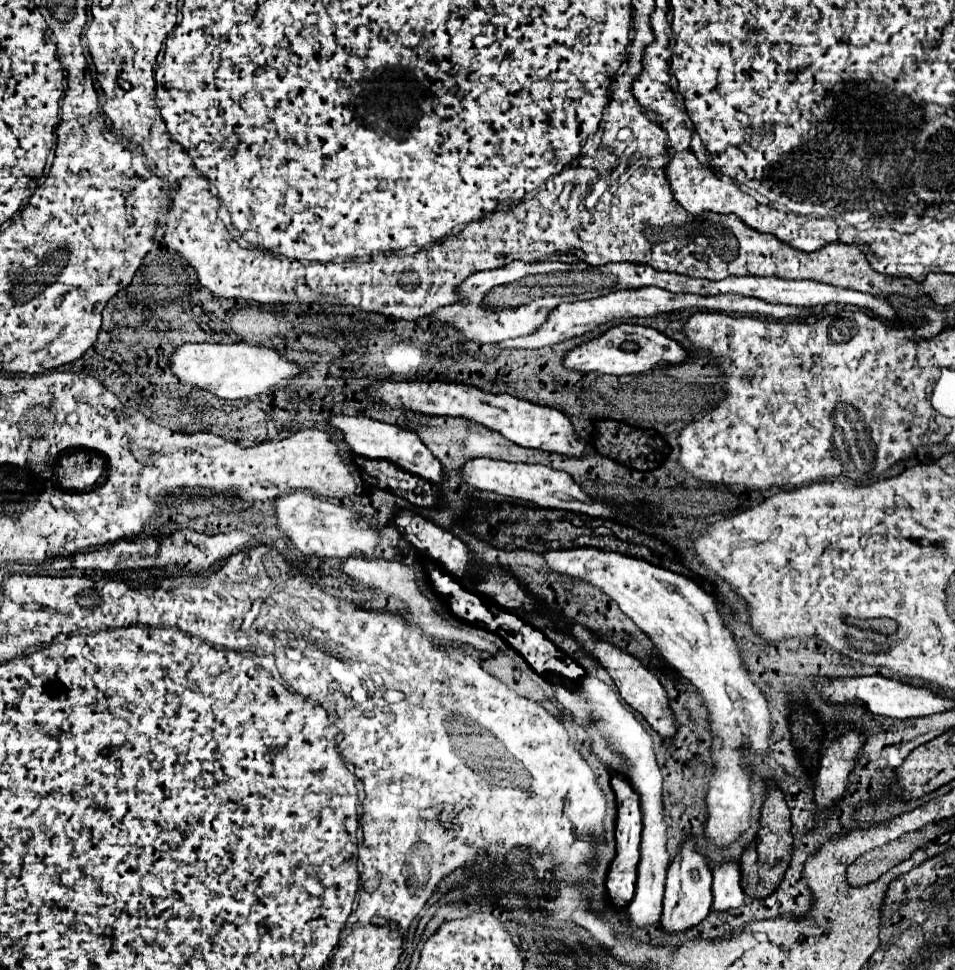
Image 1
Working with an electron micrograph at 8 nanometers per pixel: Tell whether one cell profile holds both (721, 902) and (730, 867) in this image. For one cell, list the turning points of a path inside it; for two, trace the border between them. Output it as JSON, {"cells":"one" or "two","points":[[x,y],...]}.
{"cells":"one","points":[[724,885]]}

